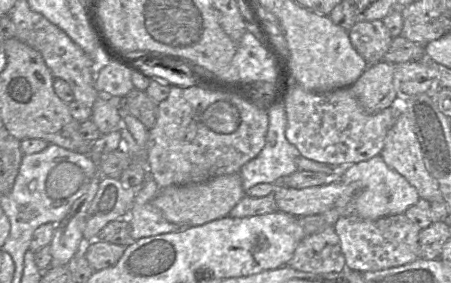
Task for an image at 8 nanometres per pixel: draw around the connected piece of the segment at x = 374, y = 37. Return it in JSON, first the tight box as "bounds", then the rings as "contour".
{"bounds":[348,20,393,65],"contour":[[[359,20],[348,30],[348,35],[352,46],[368,65],[383,60],[393,39],[382,20]]]}

